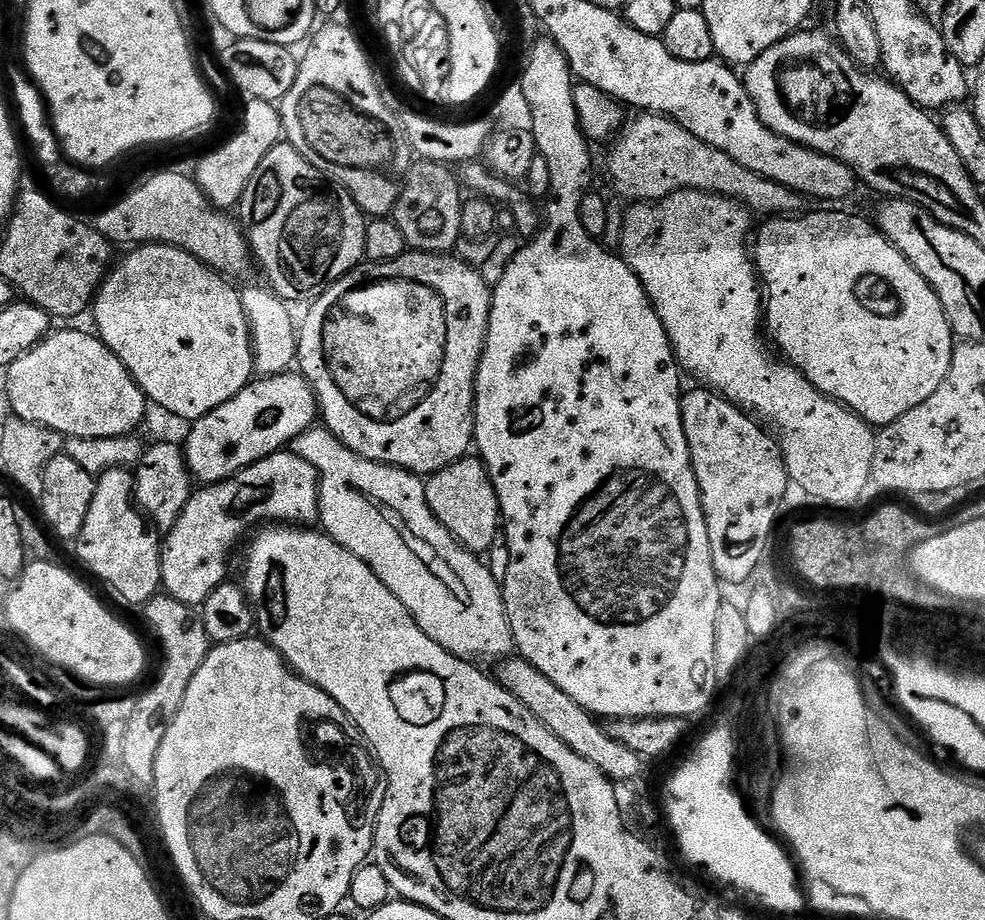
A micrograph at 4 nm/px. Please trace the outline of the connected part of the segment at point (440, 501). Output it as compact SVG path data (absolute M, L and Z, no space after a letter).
M472 454L463 456L458 462L427 477L424 489L426 502L434 518L438 518L438 522L442 522L446 530L450 530L452 537L466 550L487 554L494 536L501 531L502 517L498 494L484 461Z

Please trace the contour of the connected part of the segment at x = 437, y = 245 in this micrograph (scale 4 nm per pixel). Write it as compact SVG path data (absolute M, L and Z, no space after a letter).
M420 162L408 173L396 203L394 219L406 238L409 249L417 252L448 254L462 237L462 185L457 173L443 164Z

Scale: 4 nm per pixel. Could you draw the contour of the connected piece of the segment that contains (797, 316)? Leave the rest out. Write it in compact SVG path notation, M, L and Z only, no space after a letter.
M809 210L802 216L768 218L763 223L760 233L758 233L758 228L754 236L754 263L758 279L766 293L766 307L762 312L762 324L766 329L767 339L771 341L774 348L774 343L776 343L775 351L787 363L794 365L819 392L826 394L831 400L843 404L845 408L858 414L870 425L893 424L898 418L902 418L902 414L910 414L910 410L914 410L914 406L922 406L922 402L926 402L926 398L930 398L930 394L934 394L934 390L938 390L938 386L942 386L942 382L950 370L954 347L954 333L946 318L946 310L942 310L942 302L936 291L928 285L926 278L922 278L922 274L918 274L918 270L914 270L911 262L881 234L875 223L868 221L867 224L860 216L851 216L848 212Z

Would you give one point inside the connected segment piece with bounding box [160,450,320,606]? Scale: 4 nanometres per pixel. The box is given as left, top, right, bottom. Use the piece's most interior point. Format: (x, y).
(283, 487)

